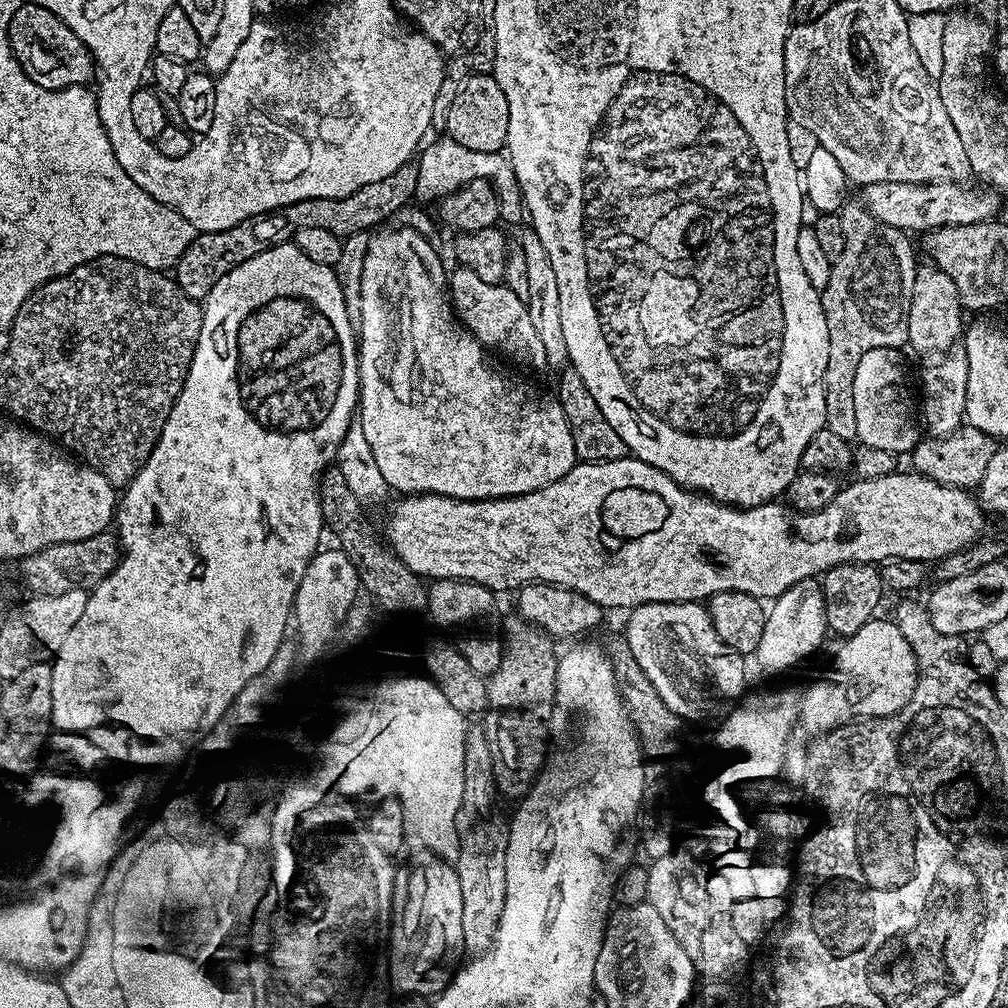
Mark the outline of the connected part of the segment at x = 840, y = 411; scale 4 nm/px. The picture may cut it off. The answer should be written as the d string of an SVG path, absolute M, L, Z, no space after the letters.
M848 202L838 213L845 234L845 250L833 263L830 282L826 282L820 294L826 326L830 330L830 358L824 375L824 427L838 434L838 438L852 442L858 430L854 415L854 374L858 374L858 361L866 350L903 349L908 344L910 296L896 260L903 258L909 237L901 229L870 214L863 203Z

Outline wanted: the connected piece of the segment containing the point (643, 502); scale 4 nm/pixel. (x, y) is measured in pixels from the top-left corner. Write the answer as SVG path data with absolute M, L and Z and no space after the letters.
M627 455L620 460L600 460L596 463L578 462L565 476L558 478L558 482L550 482L545 488L539 488L525 496L504 496L501 500L455 500L449 496L435 494L404 494L399 497L400 501L393 506L392 513L389 514L382 532L384 536L385 534L388 535L386 544L392 549L393 554L409 570L421 578L473 580L476 584L482 585L483 588L493 590L499 590L499 588L516 590L533 582L559 584L560 587L568 588L571 592L582 594L587 600L593 600L605 610L611 610L611 608L631 610L639 604L704 602L715 596L717 592L745 592L757 598L765 598L764 596L783 597L795 584L819 577L828 569L839 564L875 565L877 562L898 561L900 559L935 562L942 559L943 556L954 554L965 548L967 544L973 544L976 540L981 539L982 533L985 531L985 529L983 530L985 513L982 511L979 499L969 489L939 484L928 476L921 476L915 470L907 471L897 470L890 473L886 478L874 478L873 480L853 479L852 484L845 483L841 487L840 492L834 498L834 502L830 502L830 506L826 506L817 512L797 512L791 506L785 506L783 503L780 505L780 502L759 504L753 508L737 508L731 504L721 504L720 501L713 500L707 494L680 487L662 470Z

